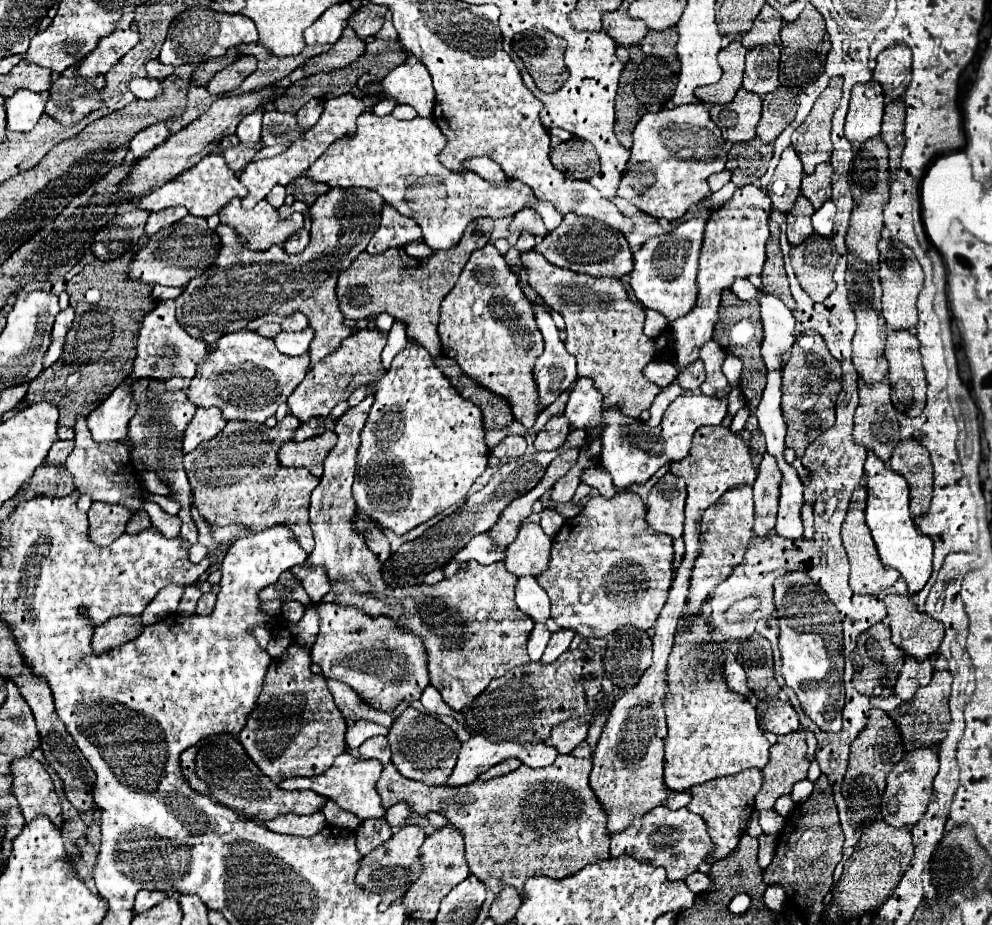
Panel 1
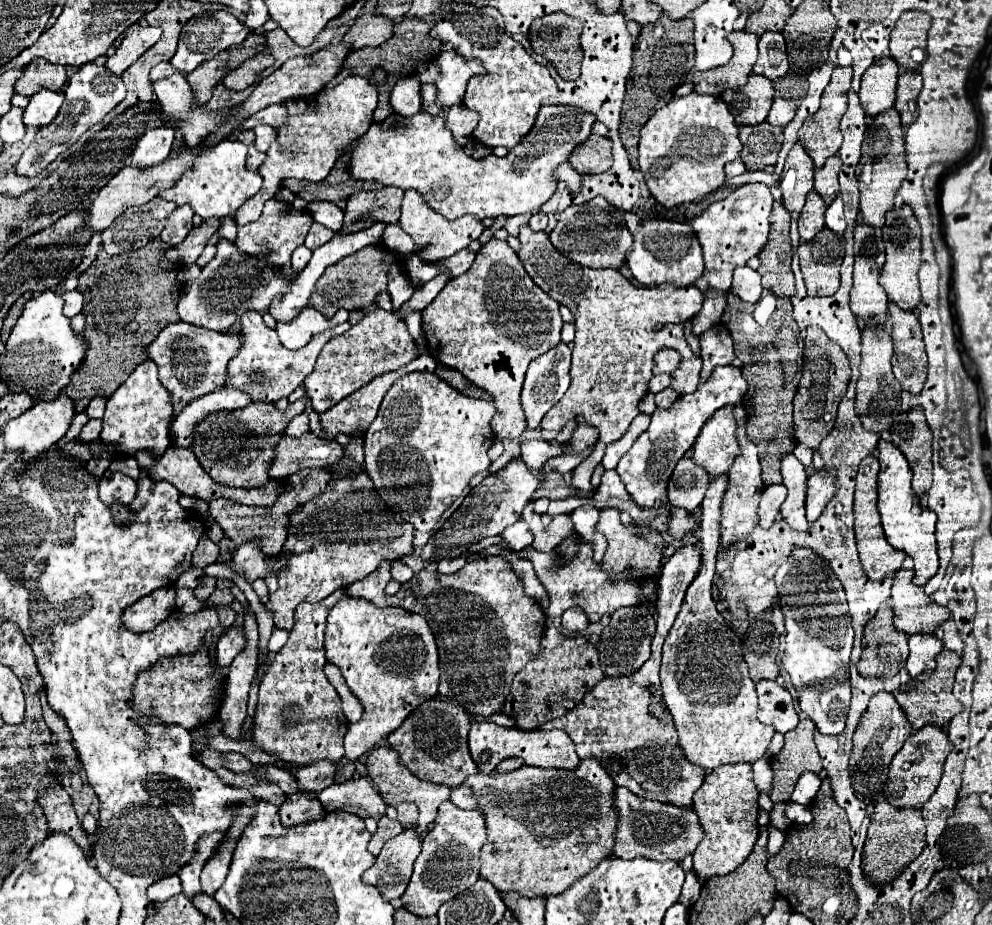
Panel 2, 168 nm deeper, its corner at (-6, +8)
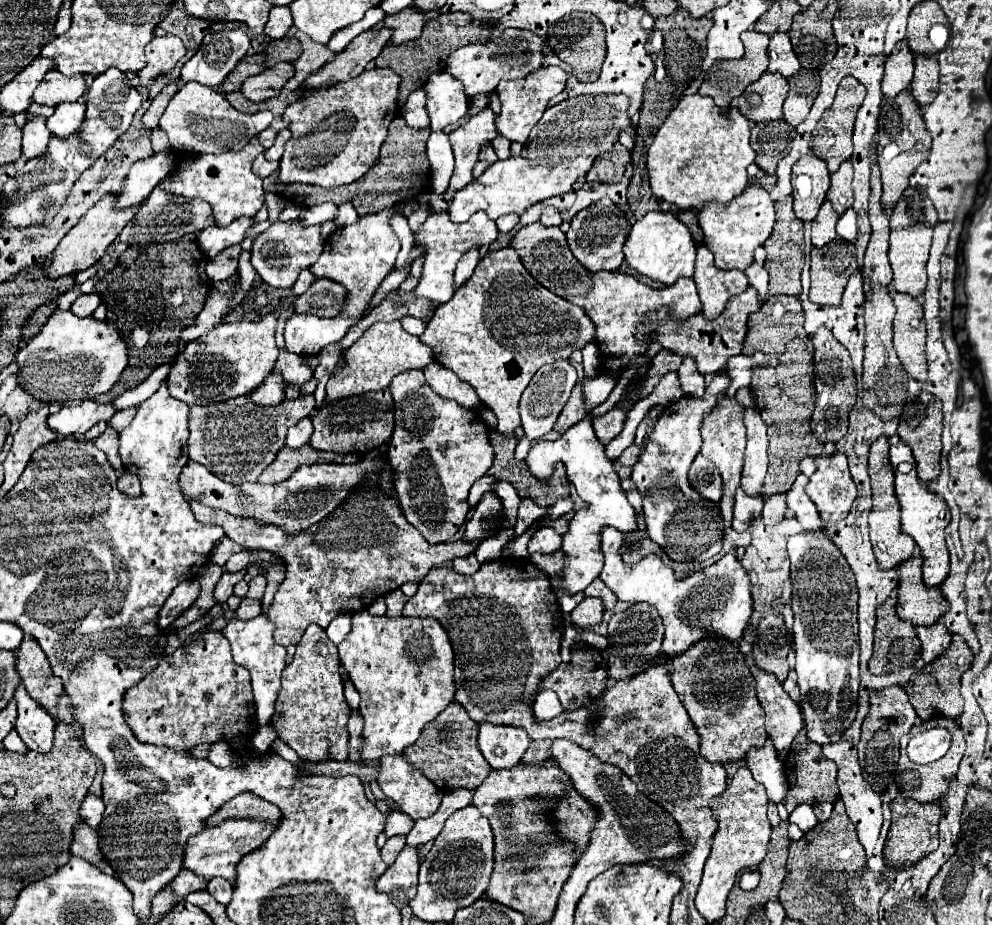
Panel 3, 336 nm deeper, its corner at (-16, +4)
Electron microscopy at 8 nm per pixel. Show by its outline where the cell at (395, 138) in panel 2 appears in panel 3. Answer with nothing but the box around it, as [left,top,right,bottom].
[448,94,632,222]

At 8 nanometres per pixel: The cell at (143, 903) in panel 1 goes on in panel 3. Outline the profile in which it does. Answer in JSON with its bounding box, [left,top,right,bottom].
[172,870,208,900]

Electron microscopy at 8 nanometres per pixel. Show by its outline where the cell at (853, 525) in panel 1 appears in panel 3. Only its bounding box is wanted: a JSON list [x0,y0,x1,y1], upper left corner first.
[868,436,914,568]

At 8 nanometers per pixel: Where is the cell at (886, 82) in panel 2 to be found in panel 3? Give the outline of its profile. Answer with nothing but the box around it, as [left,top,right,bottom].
[882,42,914,98]

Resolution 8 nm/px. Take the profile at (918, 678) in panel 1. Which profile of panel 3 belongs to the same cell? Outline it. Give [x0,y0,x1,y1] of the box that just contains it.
[916,622,952,664]

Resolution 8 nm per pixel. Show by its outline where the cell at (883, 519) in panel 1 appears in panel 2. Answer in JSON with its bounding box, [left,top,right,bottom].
[878,442,938,586]

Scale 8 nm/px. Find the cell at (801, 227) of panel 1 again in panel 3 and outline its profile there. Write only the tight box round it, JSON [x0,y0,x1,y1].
[812,200,838,246]

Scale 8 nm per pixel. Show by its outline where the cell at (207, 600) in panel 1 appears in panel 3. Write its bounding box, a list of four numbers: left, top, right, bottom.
[236,598,262,620]

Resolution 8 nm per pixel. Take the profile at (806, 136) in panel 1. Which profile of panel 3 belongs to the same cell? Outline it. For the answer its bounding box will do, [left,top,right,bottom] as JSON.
[810,76,866,172]

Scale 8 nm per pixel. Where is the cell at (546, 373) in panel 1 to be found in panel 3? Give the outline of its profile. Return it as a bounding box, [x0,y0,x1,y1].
[516,360,578,460]

